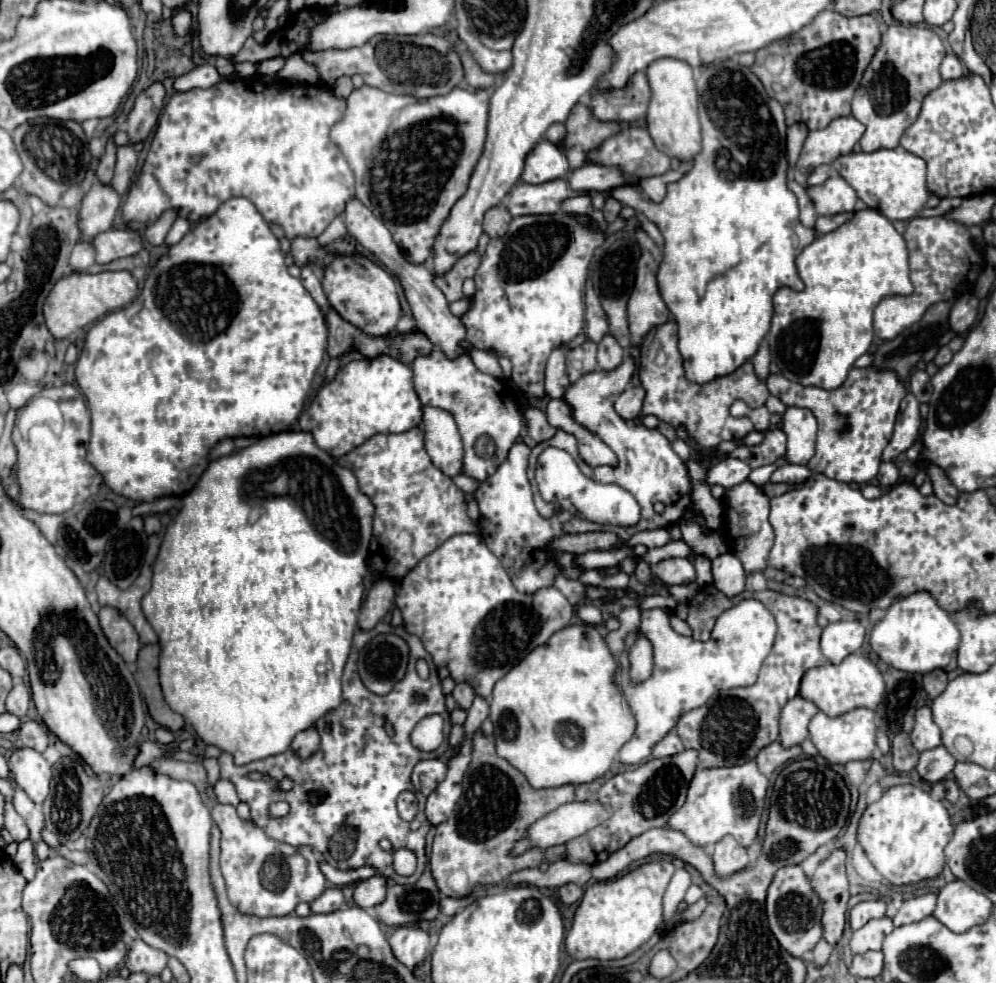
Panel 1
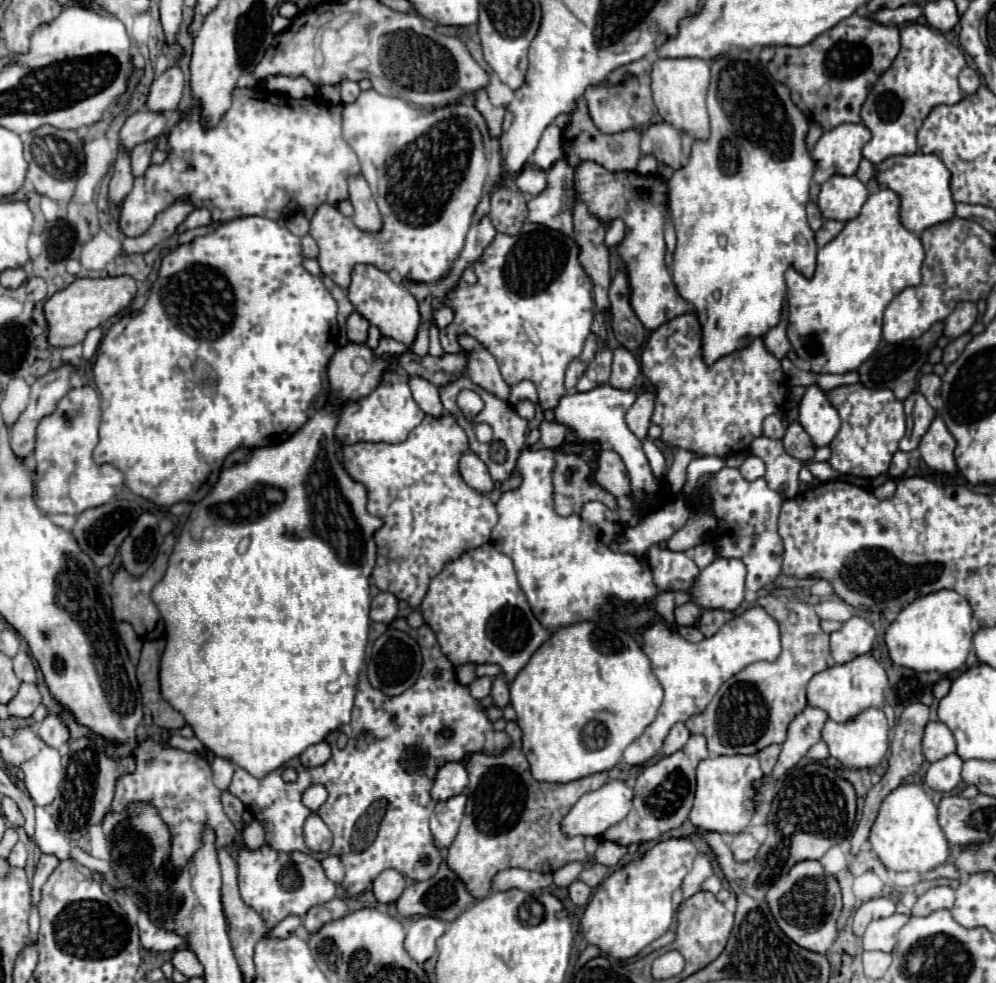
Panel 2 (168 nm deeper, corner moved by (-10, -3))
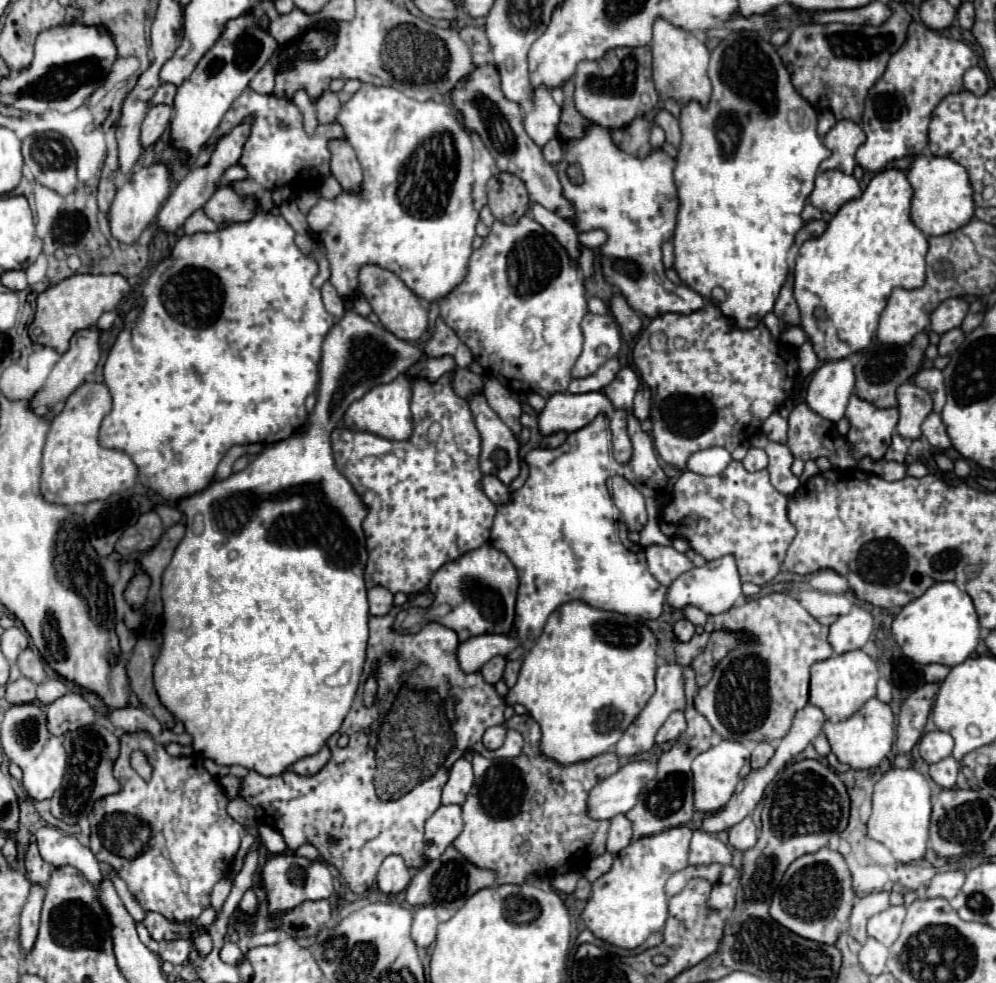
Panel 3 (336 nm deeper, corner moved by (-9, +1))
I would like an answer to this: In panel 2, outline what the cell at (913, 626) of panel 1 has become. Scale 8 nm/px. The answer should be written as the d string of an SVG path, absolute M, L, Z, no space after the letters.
M941 589L909 603L889 625L885 643L889 647L893 663L897 665L915 671L949 673L963 667L967 661L967 655L973 647L973 633L975 619L969 601L951 589Z

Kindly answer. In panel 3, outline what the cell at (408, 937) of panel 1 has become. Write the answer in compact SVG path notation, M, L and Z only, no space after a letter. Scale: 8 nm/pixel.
M418 907L412 921L412 941L416 947L428 947L436 939L436 929L442 921L448 921L450 913L442 907Z

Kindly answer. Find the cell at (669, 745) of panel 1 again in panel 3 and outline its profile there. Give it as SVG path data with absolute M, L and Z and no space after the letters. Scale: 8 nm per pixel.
M674 711L668 721L660 727L658 735L656 735L656 743L662 745L662 743L668 743L668 741L674 741L678 739L680 733L684 733L686 729L686 721L684 721L684 713L682 711Z

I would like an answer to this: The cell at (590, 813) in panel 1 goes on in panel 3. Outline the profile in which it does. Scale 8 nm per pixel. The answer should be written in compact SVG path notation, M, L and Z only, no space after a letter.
M634 761L624 765L588 793L588 817L602 821L620 813L628 813L636 805L642 787L654 775L656 767L648 761Z

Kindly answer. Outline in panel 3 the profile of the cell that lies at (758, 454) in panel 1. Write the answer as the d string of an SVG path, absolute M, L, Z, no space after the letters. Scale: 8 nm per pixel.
M800 403L800 405L796 405L792 409L792 413L788 417L788 425L790 425L790 429L788 429L788 441L786 441L786 445L788 445L788 449L792 451L792 455L796 459L810 461L810 459L818 459L818 457L824 455L824 457L828 457L840 469L856 467L856 461L850 457L850 447L846 443L846 437L838 435L834 423L830 423L830 421L822 419L820 415L812 413L806 403Z

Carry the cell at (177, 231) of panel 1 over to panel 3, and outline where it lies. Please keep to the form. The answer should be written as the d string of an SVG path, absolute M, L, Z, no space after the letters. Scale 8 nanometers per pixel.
M202 211L192 213L184 223L184 233L188 233L188 235L198 233L198 231L216 231L216 229L218 229L218 225L212 219L208 219Z

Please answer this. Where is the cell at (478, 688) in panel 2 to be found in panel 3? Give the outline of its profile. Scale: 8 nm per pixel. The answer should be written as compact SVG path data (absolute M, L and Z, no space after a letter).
M494 657L494 659L490 659L490 661L480 669L480 673L482 673L484 681L488 681L490 685L498 683L498 681L502 679L504 665L506 665L506 659L504 659L504 657Z

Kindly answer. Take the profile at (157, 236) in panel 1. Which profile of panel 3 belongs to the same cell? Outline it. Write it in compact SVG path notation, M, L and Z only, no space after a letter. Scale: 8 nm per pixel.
M222 185L212 197L210 201L204 205L204 213L220 223L230 223L230 221L248 221L256 215L258 207L252 199L240 199L230 185Z

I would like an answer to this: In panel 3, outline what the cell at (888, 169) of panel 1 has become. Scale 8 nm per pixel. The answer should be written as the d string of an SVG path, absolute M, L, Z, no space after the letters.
M916 155L906 175L914 189L910 217L924 235L944 235L966 225L972 219L974 215L972 187L968 181L968 173L956 161L936 155L928 155L928 157Z

